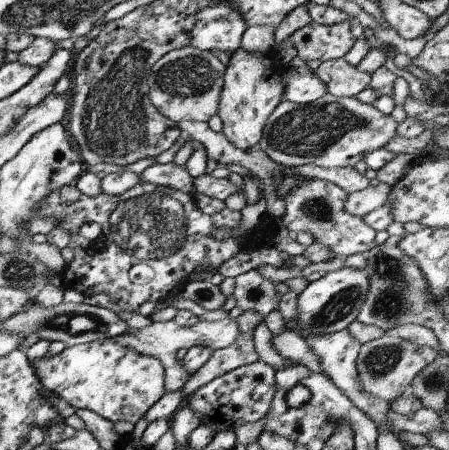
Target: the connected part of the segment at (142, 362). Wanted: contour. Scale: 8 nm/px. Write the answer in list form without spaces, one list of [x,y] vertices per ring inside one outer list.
[[[112,338],[65,347],[56,355],[50,355],[47,352],[31,366],[42,386],[61,397],[67,404],[76,409],[87,408],[113,423],[125,421],[134,425],[164,393],[162,364],[156,358],[140,355],[131,349],[120,347]]]

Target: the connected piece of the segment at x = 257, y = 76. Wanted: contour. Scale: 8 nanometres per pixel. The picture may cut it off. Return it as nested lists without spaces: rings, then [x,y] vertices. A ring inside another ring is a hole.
[[[241,45],[224,68],[223,84],[219,93],[216,114],[221,120],[220,132],[236,149],[246,151],[255,147],[260,139],[263,125],[271,111],[282,100],[284,82],[282,81],[283,60],[275,54],[247,52]]]

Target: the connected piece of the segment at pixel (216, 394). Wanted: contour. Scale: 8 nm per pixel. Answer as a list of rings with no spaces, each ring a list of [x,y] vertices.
[[[257,360],[226,372],[200,386],[194,390],[186,404],[192,408],[196,416],[201,418],[201,423],[215,432],[233,431],[242,424],[259,420],[267,414],[276,387],[274,376],[273,367]]]

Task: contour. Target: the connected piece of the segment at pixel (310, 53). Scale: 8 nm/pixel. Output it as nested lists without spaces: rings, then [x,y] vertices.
[[[350,20],[325,26],[311,21],[289,36],[290,43],[305,64],[308,60],[341,59],[355,41],[349,33],[351,26]]]

